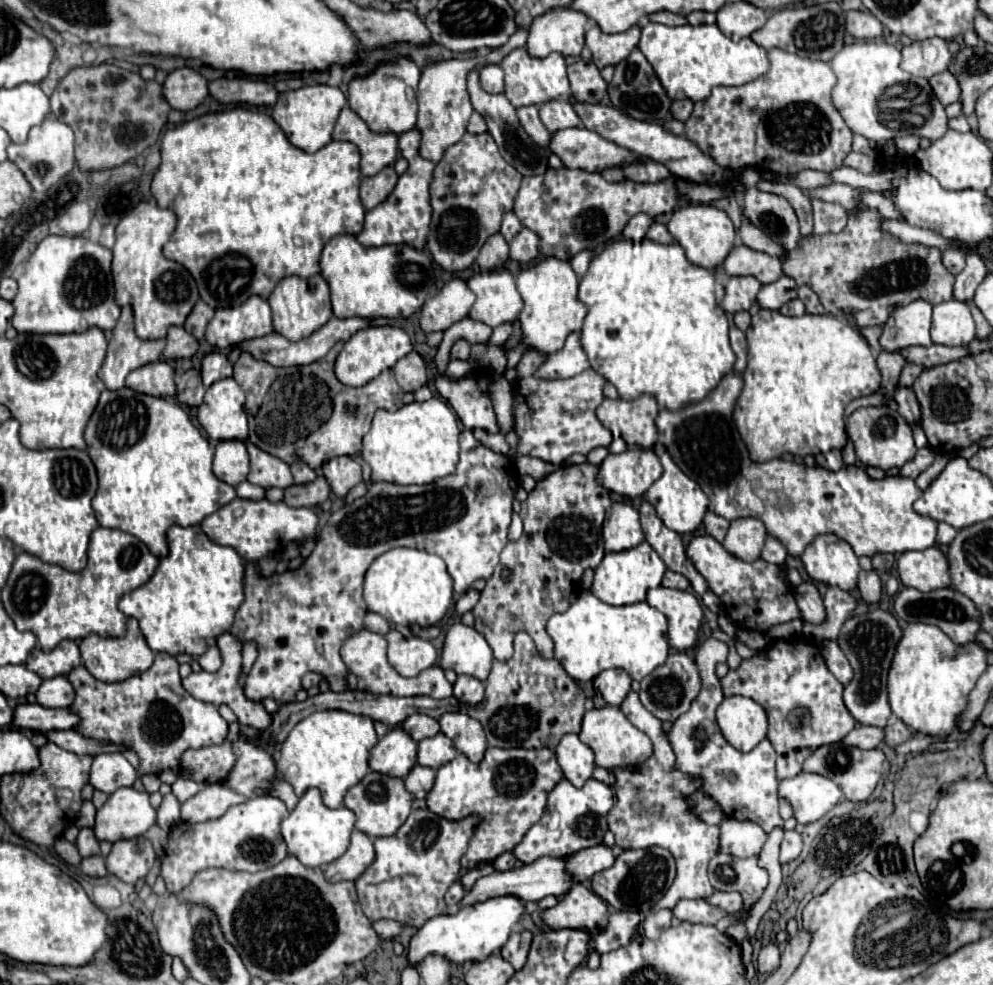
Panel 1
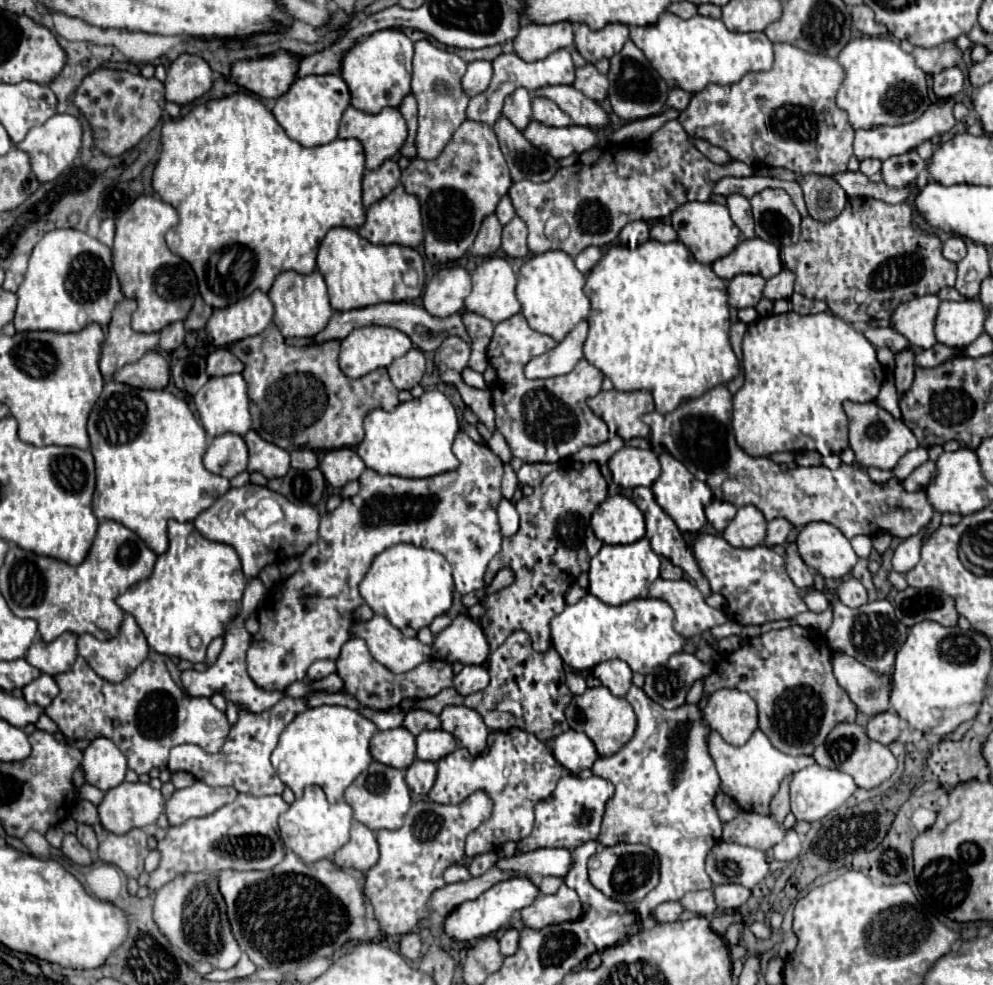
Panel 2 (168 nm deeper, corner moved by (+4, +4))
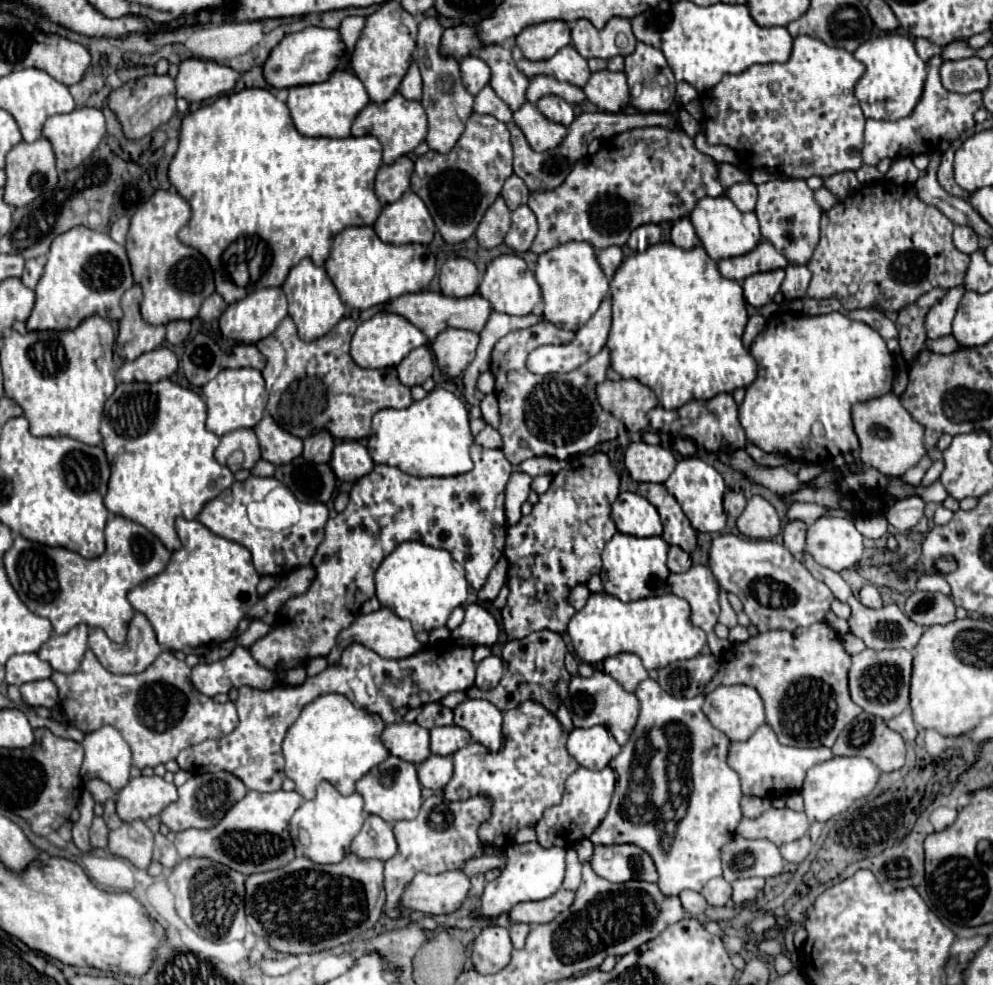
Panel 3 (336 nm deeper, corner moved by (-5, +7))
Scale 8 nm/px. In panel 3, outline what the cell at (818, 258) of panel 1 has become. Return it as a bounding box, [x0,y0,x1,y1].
[806,179,970,313]

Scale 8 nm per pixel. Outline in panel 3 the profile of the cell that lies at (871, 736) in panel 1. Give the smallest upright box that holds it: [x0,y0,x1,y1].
[888,707,918,743]

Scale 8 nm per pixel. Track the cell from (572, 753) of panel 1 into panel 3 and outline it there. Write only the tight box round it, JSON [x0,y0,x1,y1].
[568,725,620,771]

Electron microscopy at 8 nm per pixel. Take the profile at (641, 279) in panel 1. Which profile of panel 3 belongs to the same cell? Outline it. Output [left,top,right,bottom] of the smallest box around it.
[608,243,756,409]

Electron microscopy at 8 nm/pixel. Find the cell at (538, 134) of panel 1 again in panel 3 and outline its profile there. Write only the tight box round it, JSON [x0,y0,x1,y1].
[478,45,528,111]

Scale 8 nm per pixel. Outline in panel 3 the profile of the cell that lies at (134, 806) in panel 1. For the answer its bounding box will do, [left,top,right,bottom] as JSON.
[116,777,178,821]

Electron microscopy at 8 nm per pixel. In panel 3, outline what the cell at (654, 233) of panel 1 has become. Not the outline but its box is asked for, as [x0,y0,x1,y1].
[672,217,700,249]

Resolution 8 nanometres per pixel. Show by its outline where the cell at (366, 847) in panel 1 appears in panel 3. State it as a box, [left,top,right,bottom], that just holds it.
[350,815,396,861]

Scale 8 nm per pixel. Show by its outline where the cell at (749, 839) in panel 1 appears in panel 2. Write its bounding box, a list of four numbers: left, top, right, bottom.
[721,812,785,848]

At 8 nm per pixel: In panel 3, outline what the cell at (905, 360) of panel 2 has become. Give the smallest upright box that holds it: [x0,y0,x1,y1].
[896,289,944,361]

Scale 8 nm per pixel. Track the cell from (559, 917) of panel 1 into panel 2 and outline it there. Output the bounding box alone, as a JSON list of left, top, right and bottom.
[521,884,583,930]

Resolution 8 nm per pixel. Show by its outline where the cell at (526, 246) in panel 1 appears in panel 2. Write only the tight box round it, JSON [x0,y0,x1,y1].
[501,216,529,258]

